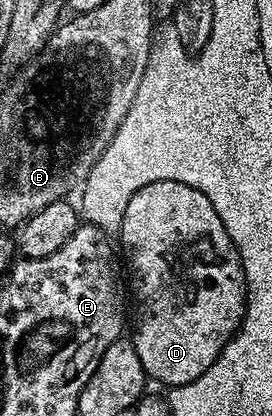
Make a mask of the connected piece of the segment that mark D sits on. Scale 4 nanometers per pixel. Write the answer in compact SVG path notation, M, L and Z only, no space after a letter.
M158 180L158 181L157 181L157 182L155 182L155 183L154 183L154 184L146 184L146 188L138 188L138 192L134 192L134 196L130 196L130 204L126 204L126 212L125 212L125 213L124 213L124 215L123 215L123 216L122 216L122 224L121 224L121 225L120 225L120 228L119 228L119 231L118 231L118 237L120 237L120 242L121 242L121 243L120 243L120 242L119 242L119 245L120 245L120 246L121 246L121 247L122 247L122 250L123 250L123 246L122 246L122 245L124 245L124 250L125 250L125 252L126 252L126 253L128 253L128 262L129 262L129 264L130 264L130 265L132 265L132 278L133 278L133 280L134 280L134 281L136 281L136 331L134 331L134 332L133 332L133 334L130 334L130 340L131 340L131 341L132 341L132 343L133 343L133 344L134 344L134 348L135 348L135 349L136 349L136 351L137 351L137 352L138 352L138 360L142 360L142 368L143 368L143 369L144 369L144 372L145 372L145 375L147 375L147 377L148 377L148 378L149 378L149 379L152 379L152 378L157 378L157 380L158 380L158 381L160 381L160 382L165 382L165 384L166 384L166 385L165 385L165 387L168 387L168 388L171 388L171 387L173 387L173 386L181 386L181 385L182 385L182 384L190 384L190 383L191 383L191 382L193 382L193 381L194 381L194 380L198 380L198 376L202 376L202 372L206 372L206 368L210 368L210 364L214 364L214 360L218 360L218 356L219 356L219 355L220 355L220 354L221 354L221 353L222 353L222 352L223 352L223 351L224 351L224 349L225 349L225 348L226 348L226 344L227 344L227 343L228 343L228 342L229 342L229 340L230 340L230 339L231 339L231 338L232 338L232 337L233 337L233 336L235 336L235 334L236 334L236 331L237 331L237 330L239 330L239 328L240 328L240 321L242 321L242 320L243 320L243 318L244 318L244 310L245 310L245 308L247 308L247 306L248 306L248 286L247 286L247 284L246 284L246 283L245 283L245 282L244 282L244 269L243 269L243 268L242 268L242 264L241 264L241 263L240 263L240 257L239 257L239 256L238 256L238 252L237 252L237 251L236 251L236 246L235 246L235 245L234 245L234 243L232 243L232 241L231 241L231 240L230 240L230 232L226 232L226 224L222 224L222 220L218 220L218 212L214 212L214 204L210 204L210 200L206 200L206 196L202 196L202 192L198 192L198 188L190 188L190 184L178 184L178 183L177 183L177 182L175 182L175 181L174 181L174 180Z

